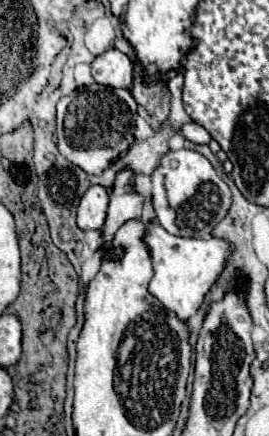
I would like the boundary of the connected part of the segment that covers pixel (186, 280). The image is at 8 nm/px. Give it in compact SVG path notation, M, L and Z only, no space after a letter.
M157 221L147 225L143 241L149 249L153 261L153 279L149 283L149 293L169 311L177 315L179 321L187 321L203 303L205 293L217 281L219 273L223 271L225 259L231 253L231 245L223 239L207 237L207 239L185 239L167 233Z

